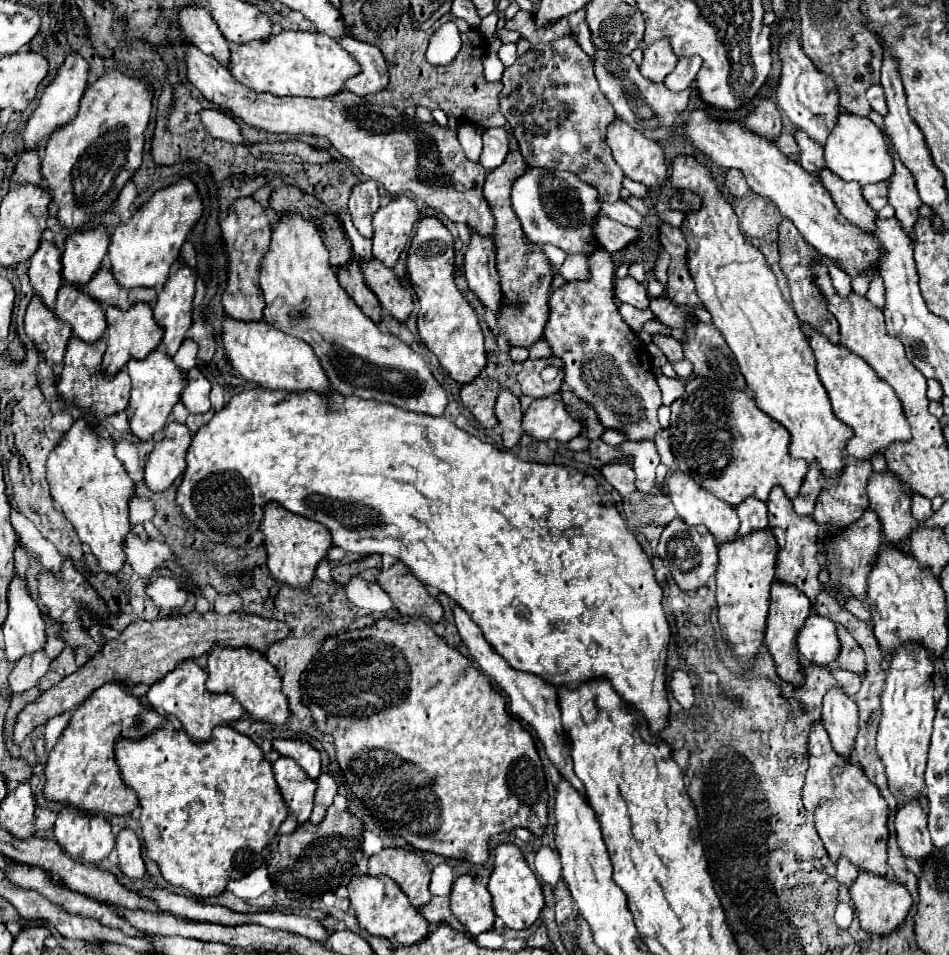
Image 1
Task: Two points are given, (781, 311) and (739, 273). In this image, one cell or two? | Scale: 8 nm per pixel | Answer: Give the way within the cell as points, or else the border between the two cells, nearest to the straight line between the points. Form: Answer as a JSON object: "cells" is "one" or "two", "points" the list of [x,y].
{"cells":"one","points":[[758,289]]}

